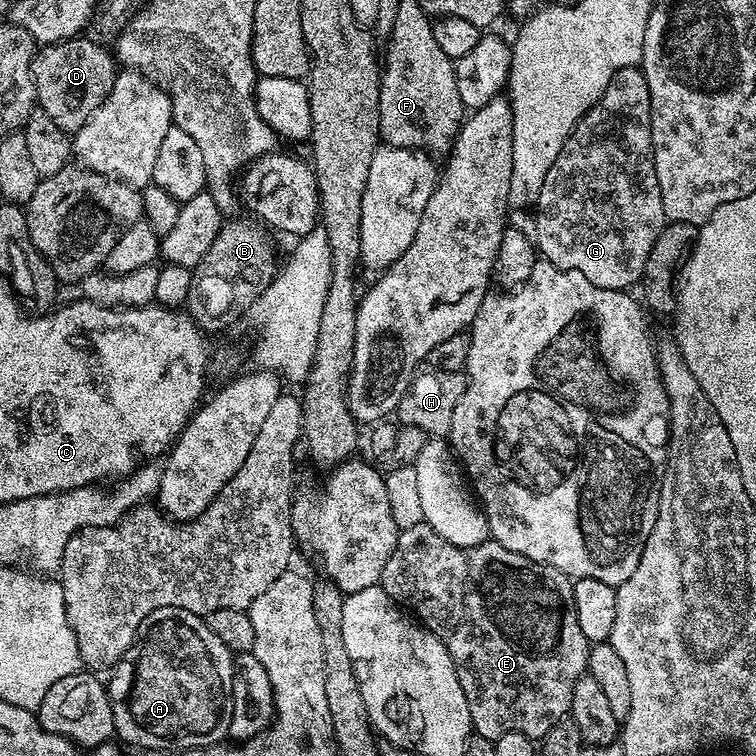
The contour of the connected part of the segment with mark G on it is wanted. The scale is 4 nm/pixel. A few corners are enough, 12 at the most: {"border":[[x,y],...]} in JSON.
{"border":[[618,70],[542,182],[534,243],[641,283],[666,217],[650,90]]}

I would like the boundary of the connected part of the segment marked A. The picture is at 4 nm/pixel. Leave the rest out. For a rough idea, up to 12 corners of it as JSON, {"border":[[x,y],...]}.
{"border":[[162,606],[107,681],[125,745],[228,736],[234,653]]}

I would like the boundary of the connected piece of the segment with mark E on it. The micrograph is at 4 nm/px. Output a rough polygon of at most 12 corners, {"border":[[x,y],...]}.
{"border":[[400,530],[379,585],[475,735],[542,738],[588,671],[573,581]]}

